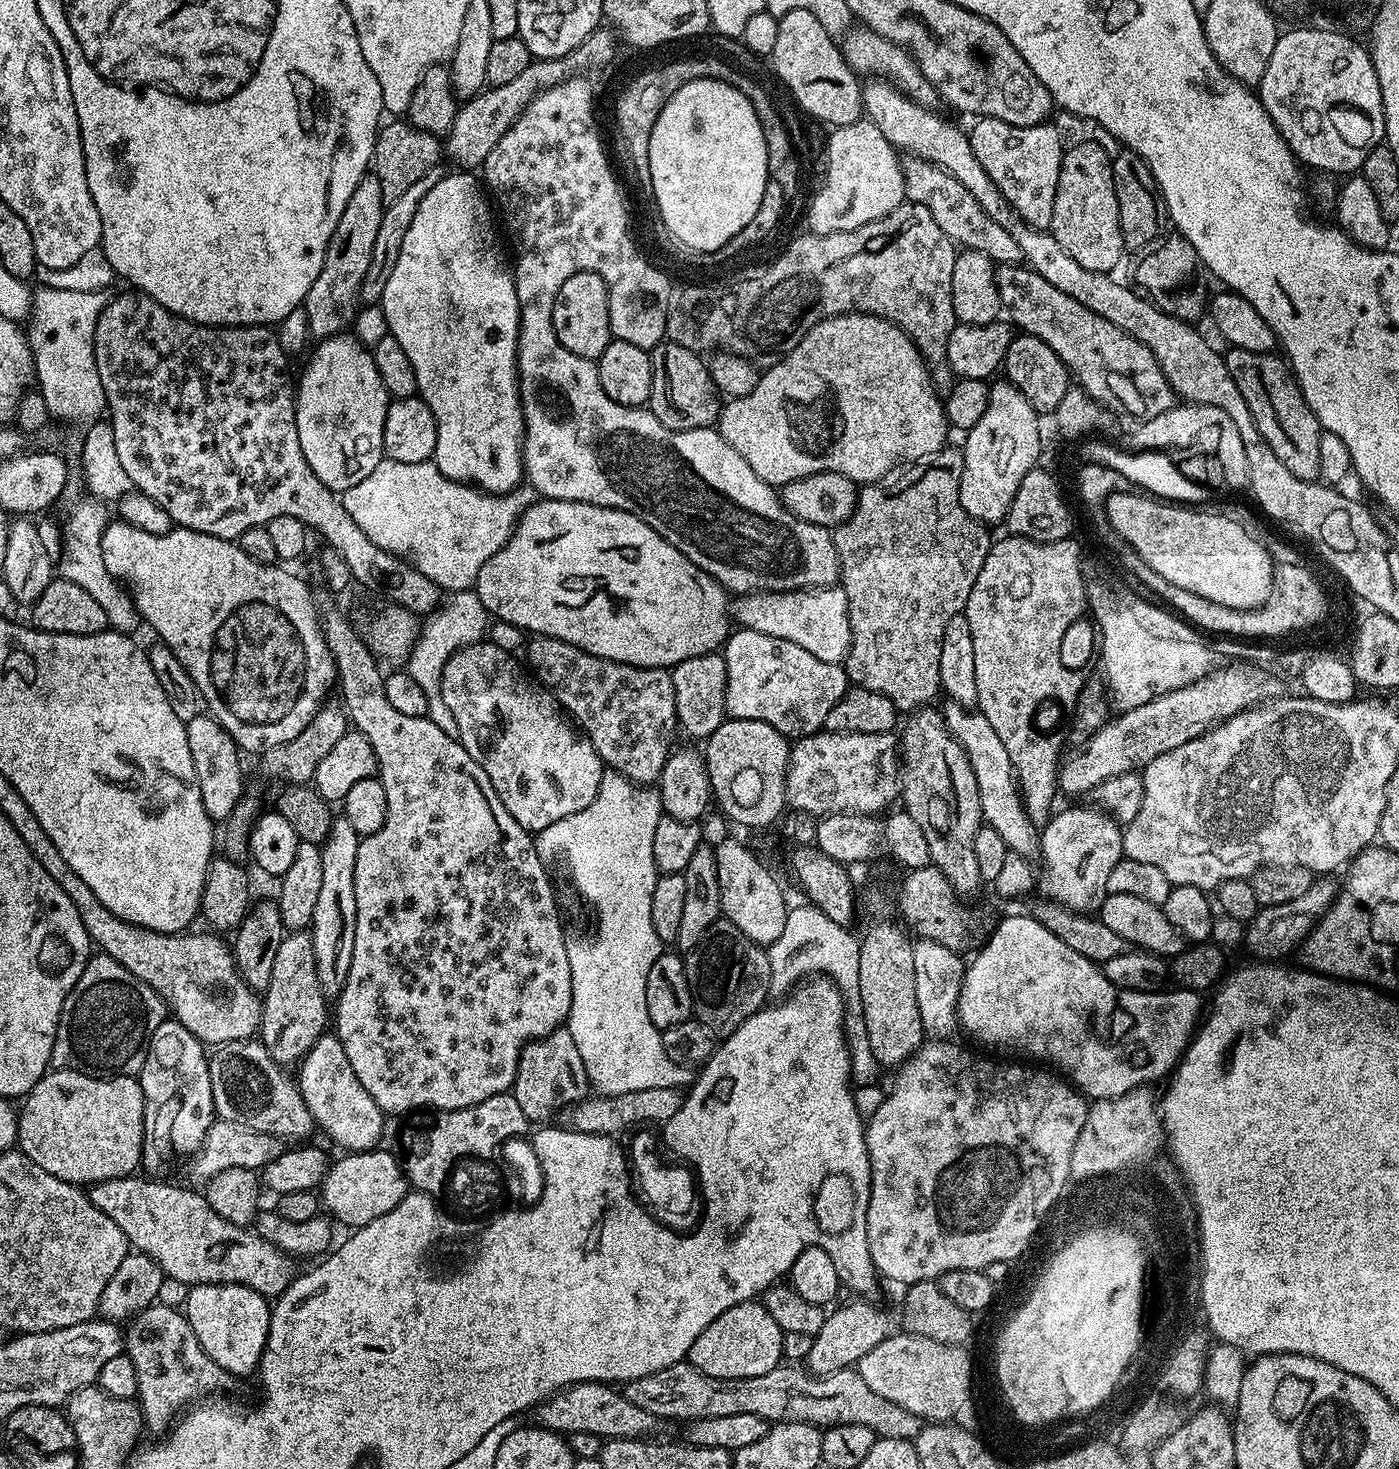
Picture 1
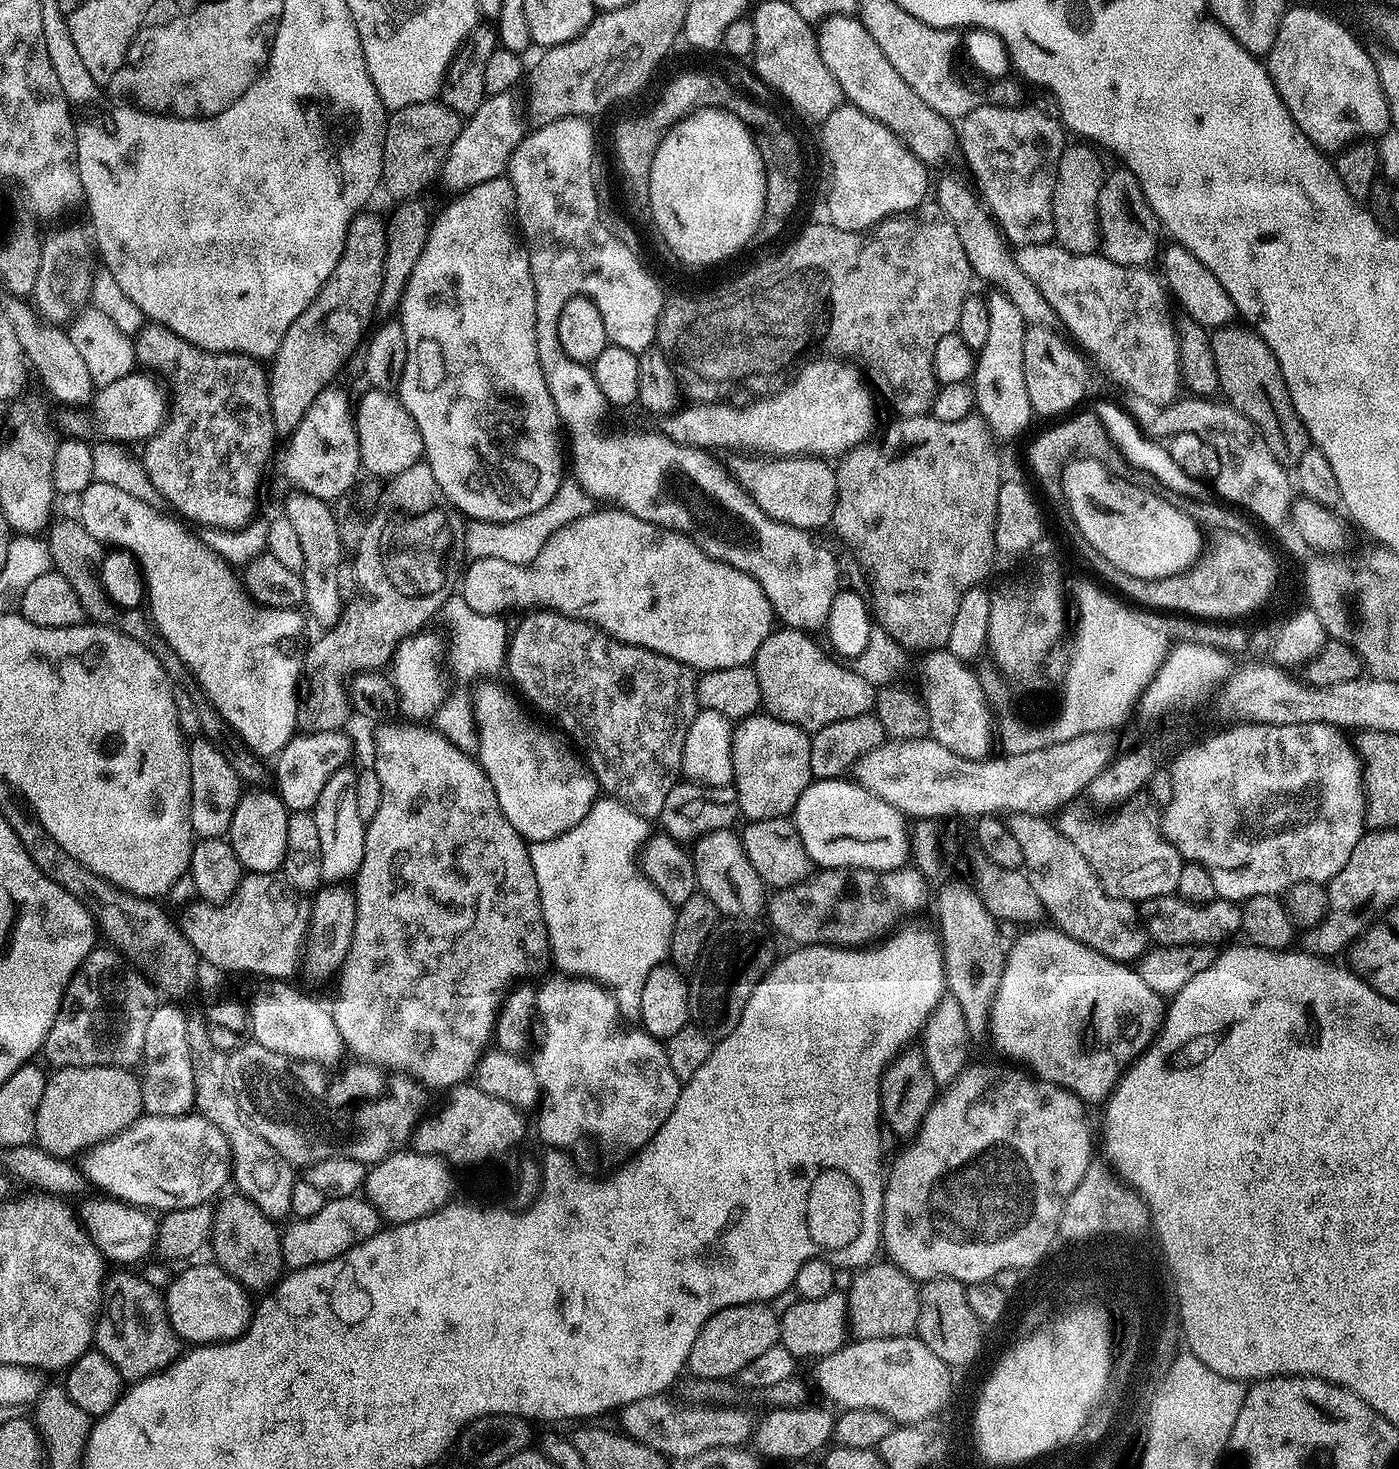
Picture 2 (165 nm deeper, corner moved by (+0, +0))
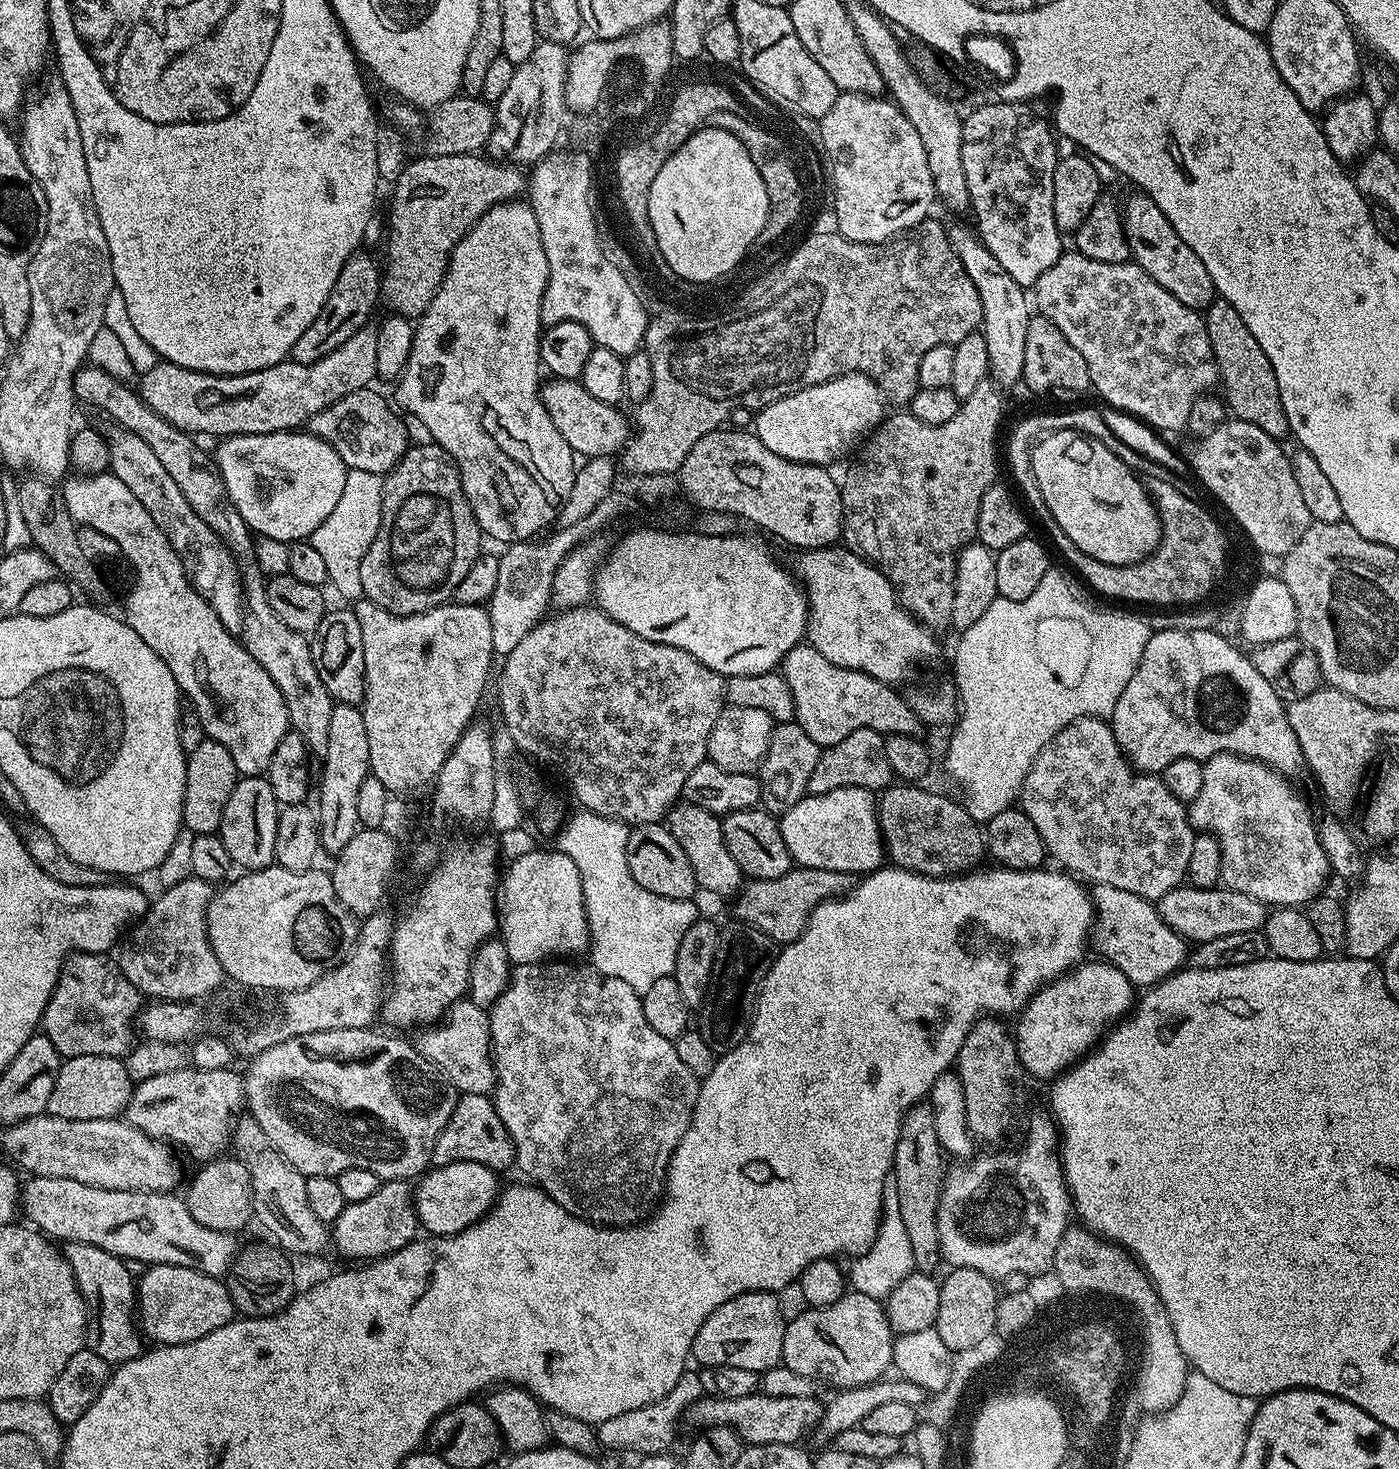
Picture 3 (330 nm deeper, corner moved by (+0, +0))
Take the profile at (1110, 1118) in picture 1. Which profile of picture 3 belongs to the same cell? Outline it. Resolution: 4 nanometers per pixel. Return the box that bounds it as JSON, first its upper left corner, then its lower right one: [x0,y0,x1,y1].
[1052,1226,1184,1408]

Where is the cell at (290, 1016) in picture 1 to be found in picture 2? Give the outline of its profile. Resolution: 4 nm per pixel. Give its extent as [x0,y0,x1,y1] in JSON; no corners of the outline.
[302,883,356,984]

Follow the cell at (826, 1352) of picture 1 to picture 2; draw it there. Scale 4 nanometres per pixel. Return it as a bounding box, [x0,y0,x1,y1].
[846,1262,920,1340]

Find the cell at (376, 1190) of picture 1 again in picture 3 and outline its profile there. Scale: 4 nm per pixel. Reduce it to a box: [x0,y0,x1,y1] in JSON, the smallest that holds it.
[414,1162,497,1236]

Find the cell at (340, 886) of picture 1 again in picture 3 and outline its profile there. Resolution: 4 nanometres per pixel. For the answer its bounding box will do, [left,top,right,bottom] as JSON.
[318,704,370,854]

